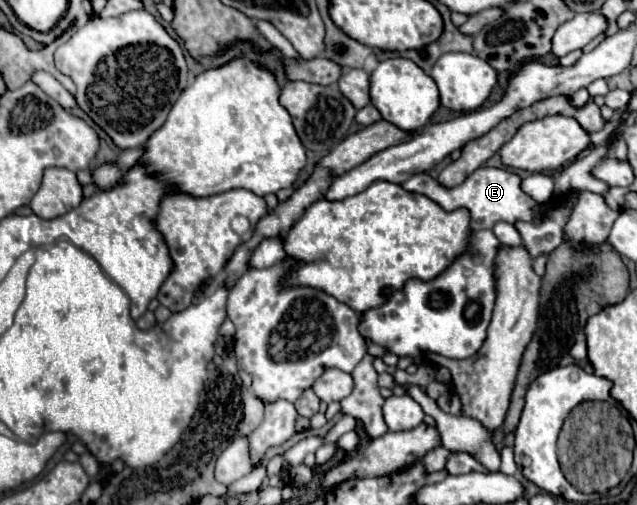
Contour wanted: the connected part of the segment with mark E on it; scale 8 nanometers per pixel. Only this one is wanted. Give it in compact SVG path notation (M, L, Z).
M479 168L471 176L467 176L465 182L461 182L459 186L453 186L453 188L441 186L427 172L419 172L419 174L411 176L401 186L409 192L423 194L423 196L431 198L433 202L437 202L447 212L457 210L457 208L467 208L471 212L471 228L473 230L487 230L487 228L493 228L495 222L513 224L515 220L525 220L525 222L533 220L533 206L537 202L531 200L531 196L527 196L521 190L519 182L521 182L521 178L517 174L505 170L505 168Z

